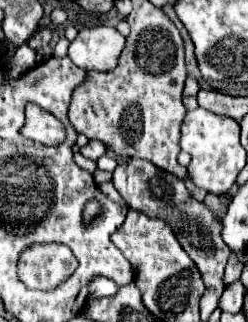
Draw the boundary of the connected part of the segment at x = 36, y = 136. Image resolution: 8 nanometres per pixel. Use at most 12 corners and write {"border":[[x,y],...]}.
{"border":[[26,104],[24,137],[56,146],[62,124],[36,104]]}

